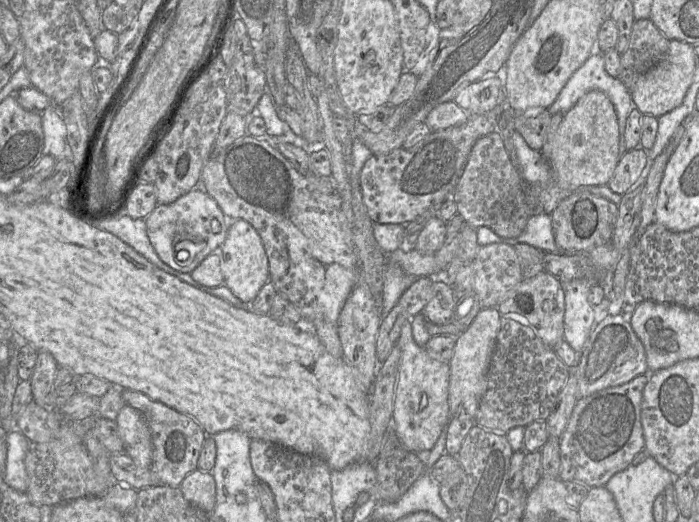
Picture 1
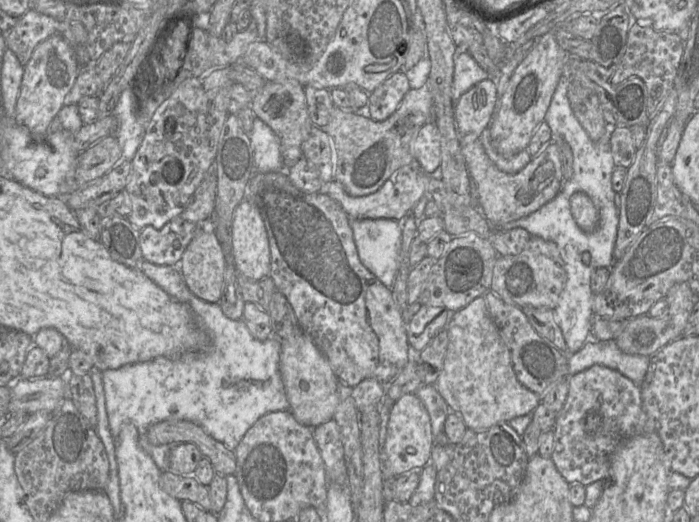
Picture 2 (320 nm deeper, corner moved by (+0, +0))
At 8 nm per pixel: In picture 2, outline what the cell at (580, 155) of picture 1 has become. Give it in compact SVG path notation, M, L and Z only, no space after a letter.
M474 134L460 135L460 148L475 186L477 207L491 225L503 225L530 215L553 200L564 184L560 149L552 140L515 174L499 170L487 156L479 137Z

